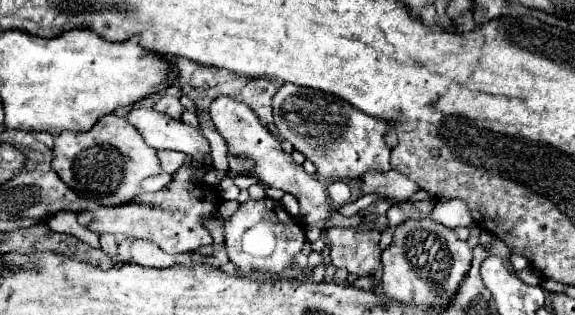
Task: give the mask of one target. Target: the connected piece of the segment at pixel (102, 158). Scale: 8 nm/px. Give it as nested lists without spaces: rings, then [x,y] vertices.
[[[116,114],[102,116],[92,130],[88,132],[62,132],[54,138],[54,148],[52,148],[52,170],[58,174],[58,178],[70,186],[80,198],[96,204],[96,206],[120,206],[130,202],[136,194],[140,194],[140,182],[148,176],[160,174],[160,160],[156,156],[156,150],[150,148],[140,132],[126,120]]]

